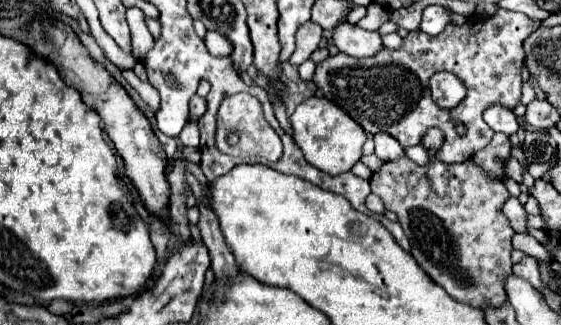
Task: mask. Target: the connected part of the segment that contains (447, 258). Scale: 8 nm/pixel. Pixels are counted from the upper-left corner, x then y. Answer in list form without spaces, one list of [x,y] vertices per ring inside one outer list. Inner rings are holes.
[[[437,128],[427,130],[427,152],[429,152],[429,166],[421,168],[409,158],[401,158],[397,162],[385,162],[379,172],[373,174],[371,192],[381,196],[385,208],[399,216],[399,224],[405,230],[411,242],[411,254],[419,262],[419,266],[437,282],[441,284],[455,300],[471,304],[475,308],[485,306],[499,306],[507,294],[503,290],[503,280],[511,274],[511,238],[515,230],[511,228],[509,220],[503,216],[501,206],[507,200],[509,192],[501,180],[491,178],[485,170],[479,168],[473,160],[459,164],[443,164],[435,160],[435,152],[443,142],[443,132]]]

